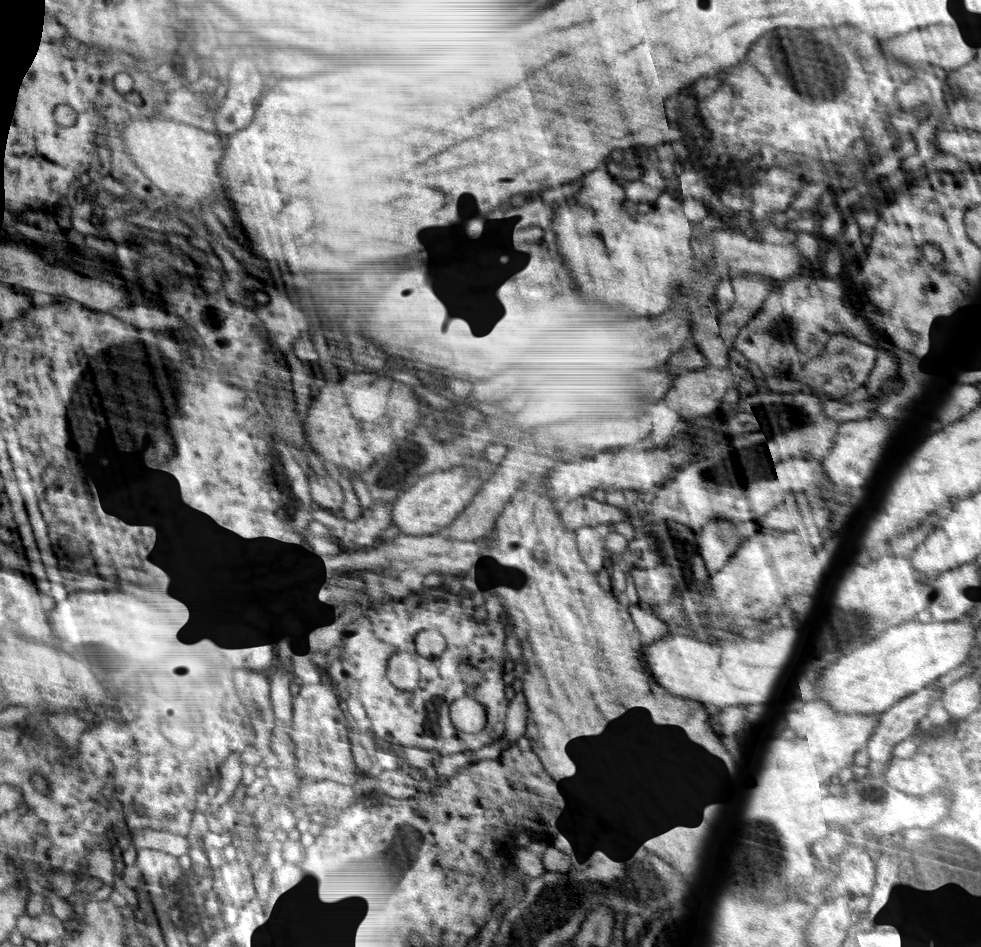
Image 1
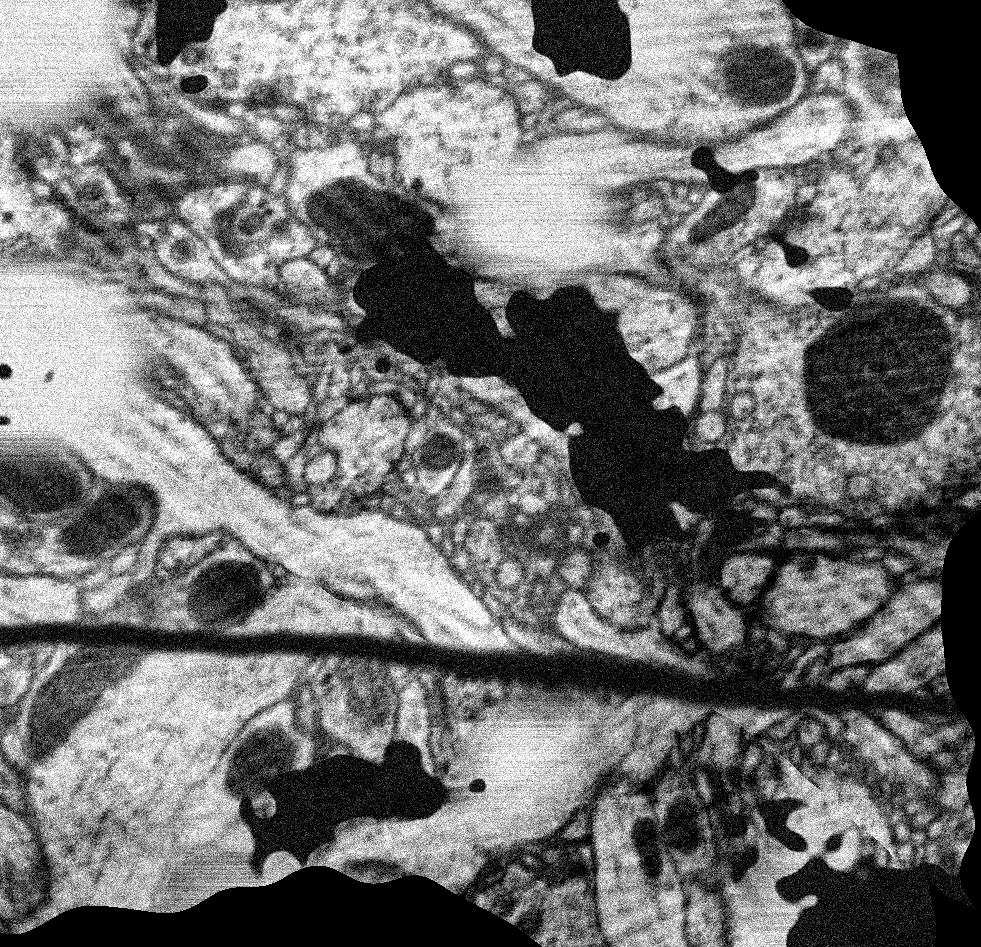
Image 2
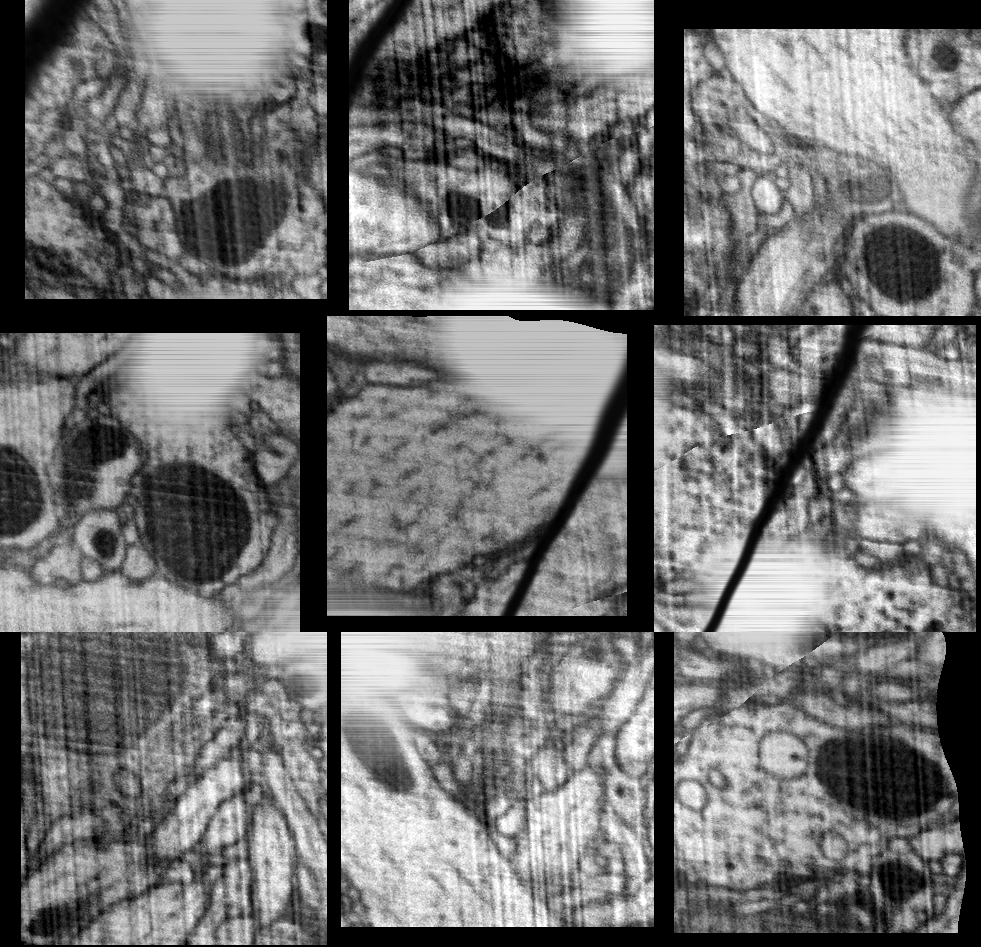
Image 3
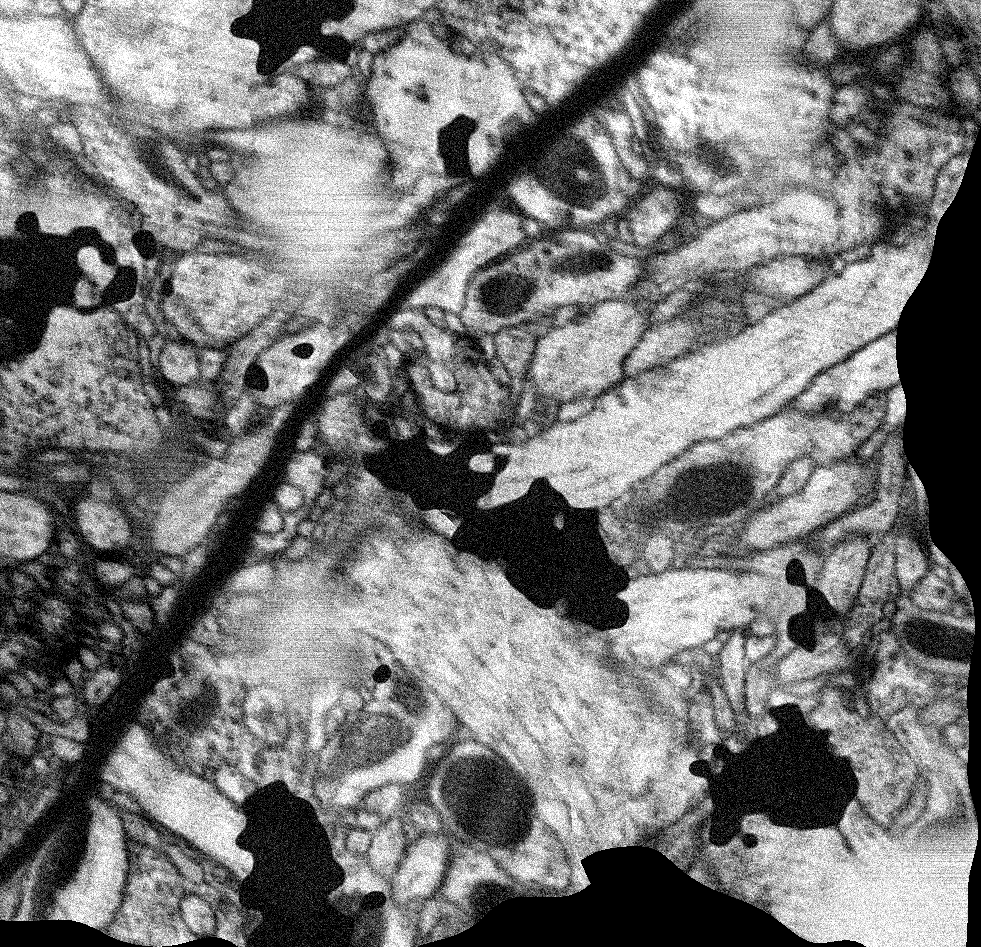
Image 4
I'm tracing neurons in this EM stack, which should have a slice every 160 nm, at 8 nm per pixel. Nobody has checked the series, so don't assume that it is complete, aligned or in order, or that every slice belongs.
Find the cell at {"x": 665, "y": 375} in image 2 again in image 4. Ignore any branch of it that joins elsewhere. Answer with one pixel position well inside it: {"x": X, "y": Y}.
{"x": 179, "y": 364}

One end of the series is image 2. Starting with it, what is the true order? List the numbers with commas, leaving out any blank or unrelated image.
2, 4, 1, 3

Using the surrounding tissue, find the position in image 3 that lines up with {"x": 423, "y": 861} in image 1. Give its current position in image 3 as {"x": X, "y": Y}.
{"x": 317, "y": 160}

